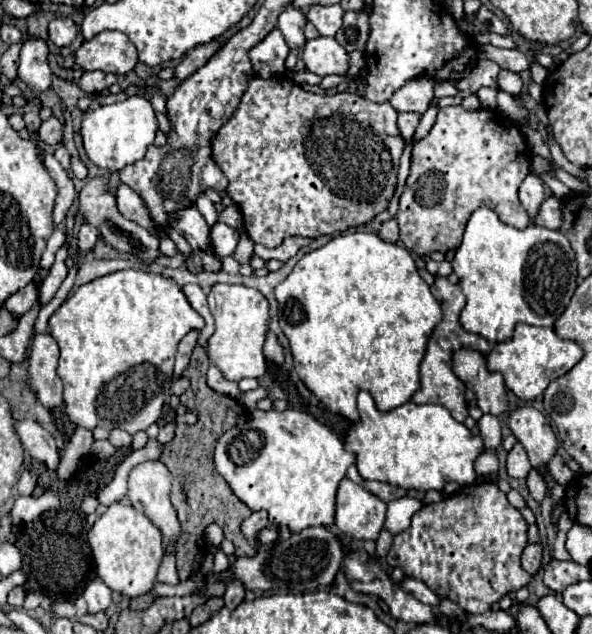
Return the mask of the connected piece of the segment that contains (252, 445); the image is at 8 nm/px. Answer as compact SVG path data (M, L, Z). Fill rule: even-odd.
M255 410L249 414L247 422L227 430L215 446L215 468L233 494L251 510L267 510L271 524L287 526L293 534L313 526L331 526L335 522L337 488L351 464L355 464L355 454L343 448L337 434L301 410Z

